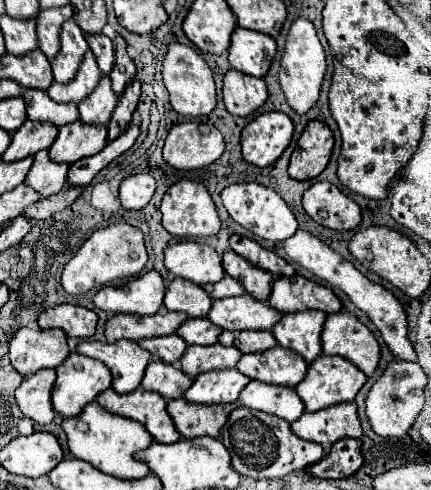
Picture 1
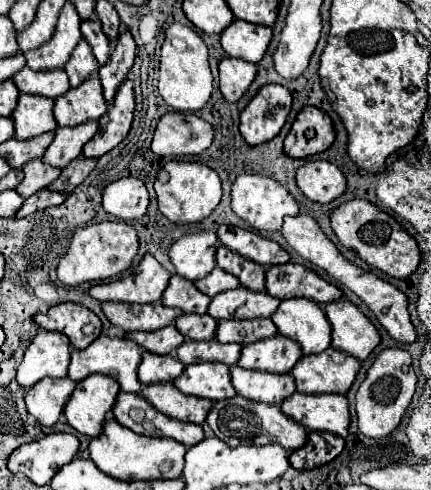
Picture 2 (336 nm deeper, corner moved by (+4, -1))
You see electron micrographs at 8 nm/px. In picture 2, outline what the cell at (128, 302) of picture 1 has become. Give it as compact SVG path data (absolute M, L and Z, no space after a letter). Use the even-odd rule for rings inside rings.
M146 253L134 275L110 283L94 285L90 289L90 295L98 301L154 303L162 297L168 279L170 273L150 253Z

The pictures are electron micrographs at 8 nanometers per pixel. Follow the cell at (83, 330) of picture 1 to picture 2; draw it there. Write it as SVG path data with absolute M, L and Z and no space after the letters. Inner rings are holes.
M60 303L48 309L48 313L34 315L34 321L46 331L64 333L76 349L84 349L90 341L100 335L100 319L76 303Z

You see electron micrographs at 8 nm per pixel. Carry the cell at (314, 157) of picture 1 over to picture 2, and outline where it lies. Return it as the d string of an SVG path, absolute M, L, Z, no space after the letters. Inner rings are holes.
M304 107L284 139L284 153L292 159L306 159L326 151L332 143L334 127L330 117L316 107Z

